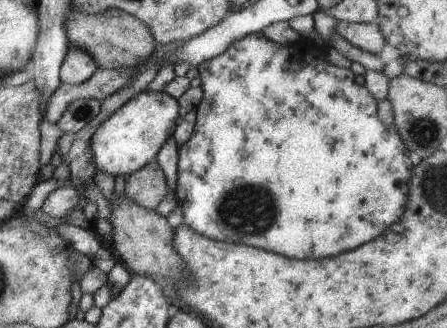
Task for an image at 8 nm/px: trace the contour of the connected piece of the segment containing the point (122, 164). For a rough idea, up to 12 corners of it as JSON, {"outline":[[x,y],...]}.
{"outline":[[143,91],[92,136],[96,171],[143,168],[173,135],[178,100]]}

